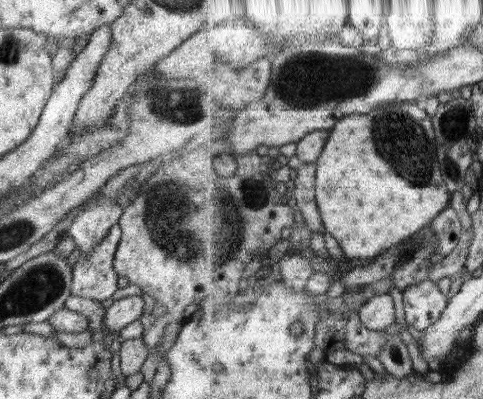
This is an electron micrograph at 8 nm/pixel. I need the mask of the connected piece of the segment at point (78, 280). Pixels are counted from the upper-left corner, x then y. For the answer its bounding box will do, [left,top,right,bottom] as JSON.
[71,225,121,303]

